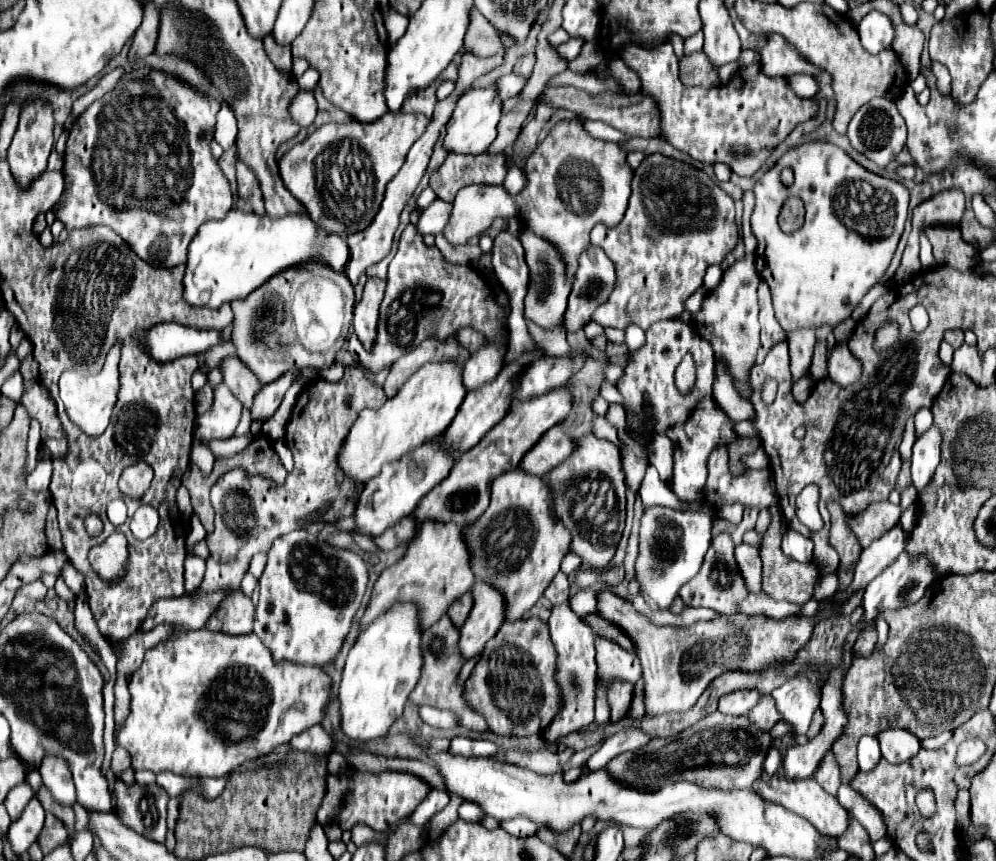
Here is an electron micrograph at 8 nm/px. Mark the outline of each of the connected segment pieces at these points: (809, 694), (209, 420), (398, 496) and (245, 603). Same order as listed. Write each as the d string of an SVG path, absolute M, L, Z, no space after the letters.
M808 674L790 678L786 684L772 692L772 698L776 702L776 710L782 714L782 720L792 726L792 734L806 734L812 722L812 714L820 702L816 686Z
M218 384L214 388L214 402L206 414L196 418L194 432L204 442L230 438L238 424L240 412L240 400L226 388L226 384Z
M436 436L436 440L430 440L430 444L422 444L422 448L408 452L402 460L394 464L386 464L386 468L372 478L372 490L366 488L366 492L362 492L356 502L356 510L354 510L356 532L364 536L380 536L386 528L394 526L400 518L410 516L412 510L418 506L418 500L426 492L430 492L430 488L434 488L440 480L446 478L452 464L454 464L454 456L442 450L440 436Z
M238 590L220 602L216 612L206 620L204 628L206 630L210 628L212 632L246 634L252 632L252 622L254 622L254 604Z

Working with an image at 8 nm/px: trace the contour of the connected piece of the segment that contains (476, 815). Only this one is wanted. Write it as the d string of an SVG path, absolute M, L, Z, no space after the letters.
M464 802L464 804L460 806L458 814L460 814L464 820L474 820L474 822L478 822L478 820L484 816L482 810L480 810L480 806L474 806L472 802Z

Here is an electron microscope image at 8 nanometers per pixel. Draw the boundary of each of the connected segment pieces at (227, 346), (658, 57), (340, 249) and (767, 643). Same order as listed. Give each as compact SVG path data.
M230 342L213 347L205 353L200 353L197 355L199 363L198 370L203 373L208 373L210 370L217 367L222 358L228 356L236 356L235 348Z
M670 42L658 44L656 48L642 48L638 52L636 44L626 44L620 50L620 58L638 74L642 88L640 94L650 96L660 110L660 136L666 138L674 148L690 154L692 158L706 162L706 164L728 164L730 170L734 170L740 176L752 176L762 162L770 156L770 152L794 130L796 124L812 118L816 114L816 104L814 100L804 100L798 98L792 88L788 86L786 78L768 78L760 72L760 66L750 66L750 68L738 68L730 84L726 86L716 86L716 88L702 88L694 86L688 88L680 80L680 70L678 70L678 58L672 50Z
M235 202L224 220L206 222L204 226L200 226L198 234L192 238L188 246L188 260L186 260L186 272L184 272L184 300L190 306L216 308L224 302L246 298L254 288L258 288L258 284L274 276L274 272L280 272L282 268L288 268L290 264L298 264L298 260L312 260L312 258L330 264L336 272L342 274L342 264L346 264L346 240L318 228L310 220L310 216L284 216L278 220L270 216L260 218L252 212L250 214L240 212Z
M610 590L596 592L596 600L598 614L606 620L614 620L614 624L622 624L622 628L626 628L626 632L634 636L634 644L638 644L646 714L686 712L694 706L704 688L724 670L742 668L758 672L766 670L768 664L792 660L792 656L808 642L814 622L834 614L830 610L824 610L812 618L790 616L786 620L764 620L758 616L730 614L718 616L710 622L696 622L688 628L674 628L650 624L640 612L634 610L630 600L624 600Z

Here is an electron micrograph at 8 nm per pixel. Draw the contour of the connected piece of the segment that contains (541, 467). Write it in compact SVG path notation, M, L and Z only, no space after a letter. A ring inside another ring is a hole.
M562 426L550 428L530 452L526 452L526 458L522 458L520 468L534 476L544 476L544 472L550 472L556 468L570 452L574 450L574 438L570 438Z

